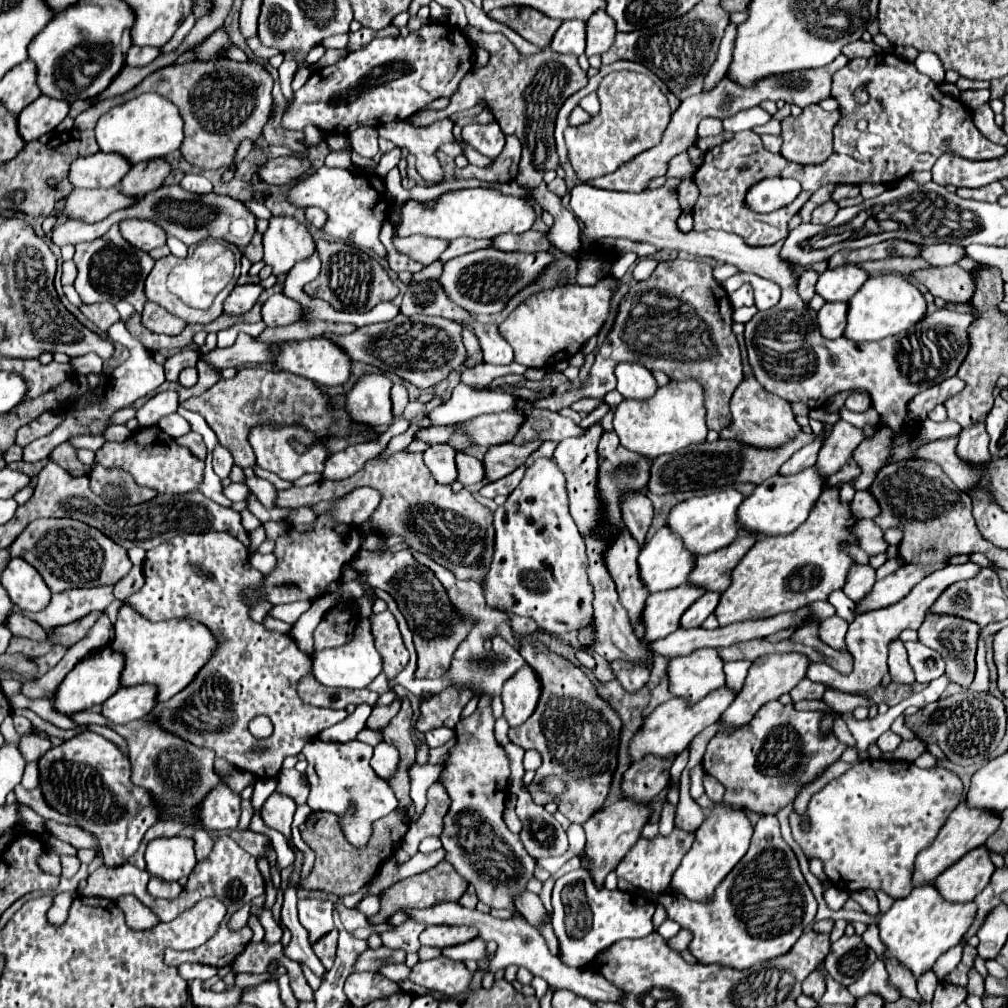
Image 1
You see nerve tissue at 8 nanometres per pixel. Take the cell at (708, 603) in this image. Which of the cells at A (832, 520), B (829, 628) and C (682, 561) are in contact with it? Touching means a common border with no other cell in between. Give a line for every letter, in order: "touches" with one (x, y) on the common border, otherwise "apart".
A: touches (717, 603)
B: apart
C: apart

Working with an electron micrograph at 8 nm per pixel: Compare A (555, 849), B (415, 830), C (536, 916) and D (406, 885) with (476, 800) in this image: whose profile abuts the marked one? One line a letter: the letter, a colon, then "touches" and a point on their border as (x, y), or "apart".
A: touches (509, 767)
B: touches (449, 805)
C: touches (514, 903)
D: touches (457, 871)

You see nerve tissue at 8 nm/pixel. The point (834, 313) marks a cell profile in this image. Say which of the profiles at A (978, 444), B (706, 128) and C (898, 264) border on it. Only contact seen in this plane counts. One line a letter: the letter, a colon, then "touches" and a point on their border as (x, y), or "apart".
A: apart
B: apart
C: apart

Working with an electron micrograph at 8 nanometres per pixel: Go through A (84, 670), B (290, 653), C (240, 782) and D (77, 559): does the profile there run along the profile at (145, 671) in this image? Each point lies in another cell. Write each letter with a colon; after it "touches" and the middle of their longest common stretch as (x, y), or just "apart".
A: touches (123, 663)
B: touches (179, 618)
C: apart
D: apart

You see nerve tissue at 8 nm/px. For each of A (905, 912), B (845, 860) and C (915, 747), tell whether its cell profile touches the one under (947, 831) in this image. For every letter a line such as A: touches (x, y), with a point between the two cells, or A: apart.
A: touches (923, 886)
B: touches (929, 845)
C: apart

